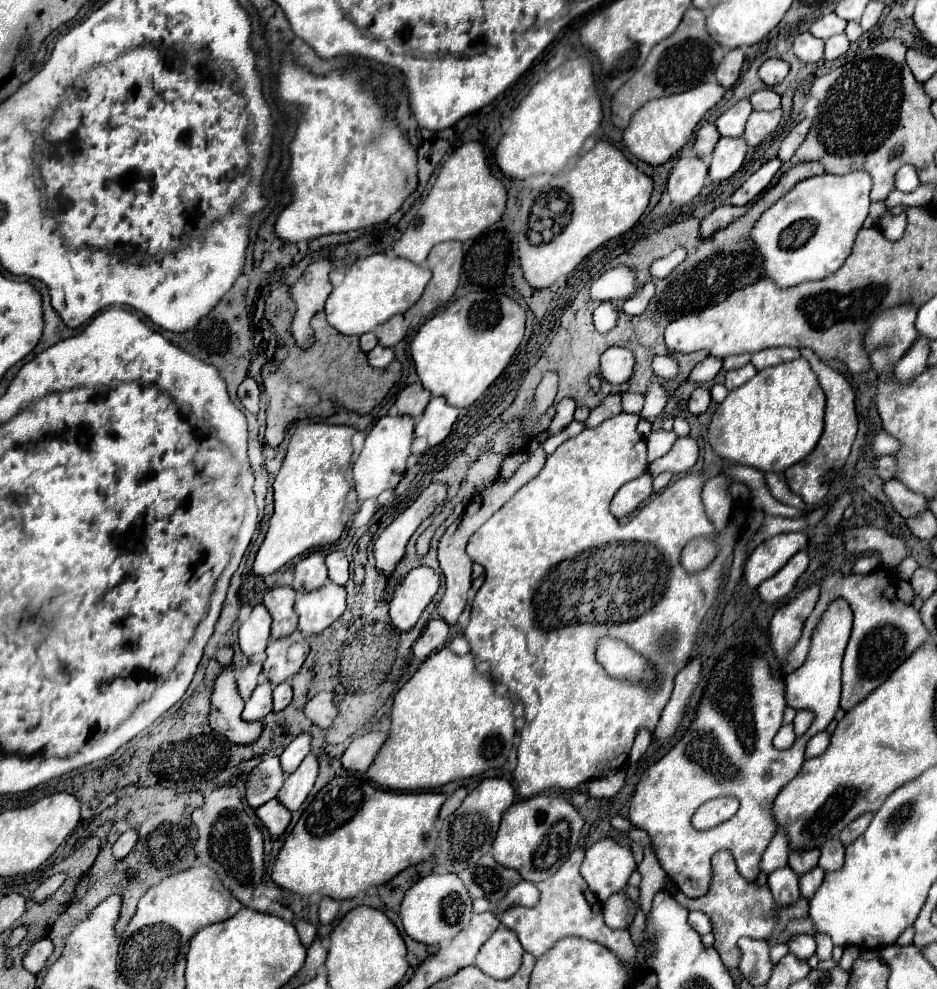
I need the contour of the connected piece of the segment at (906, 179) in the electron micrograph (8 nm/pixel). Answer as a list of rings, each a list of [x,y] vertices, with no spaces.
[[[903,166],[899,172],[897,172],[897,190],[901,192],[913,192],[915,188],[919,186],[919,178],[917,178],[917,172],[913,166]]]

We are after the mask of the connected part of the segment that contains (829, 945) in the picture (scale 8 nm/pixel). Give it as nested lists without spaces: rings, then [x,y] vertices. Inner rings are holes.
[[[817,933],[815,940],[817,944],[816,954],[819,956],[820,961],[831,959],[834,945],[830,937],[825,934]]]

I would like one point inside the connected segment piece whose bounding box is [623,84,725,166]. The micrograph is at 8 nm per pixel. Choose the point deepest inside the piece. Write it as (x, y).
(659, 130)

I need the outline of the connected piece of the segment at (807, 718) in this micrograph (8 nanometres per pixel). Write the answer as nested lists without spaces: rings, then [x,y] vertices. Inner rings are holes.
[[[799,710],[797,716],[795,716],[795,720],[793,720],[795,732],[797,732],[797,734],[805,734],[807,728],[811,726],[811,722],[813,722],[813,712],[809,712],[809,710]]]

